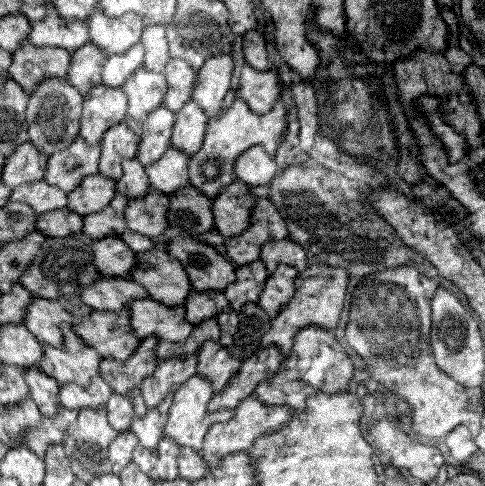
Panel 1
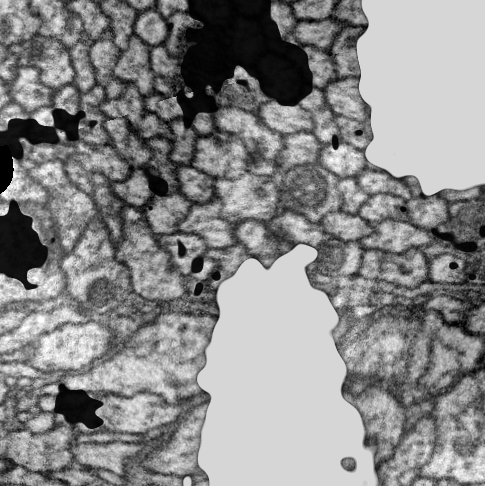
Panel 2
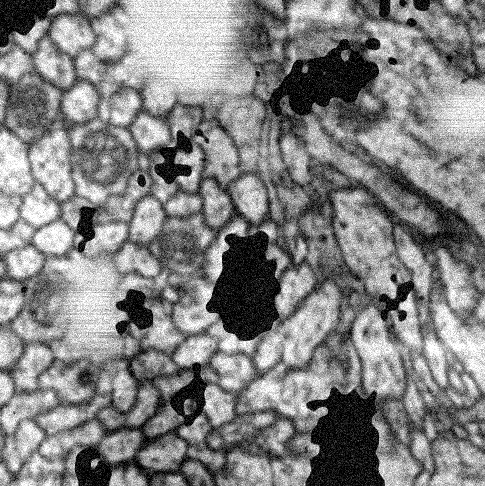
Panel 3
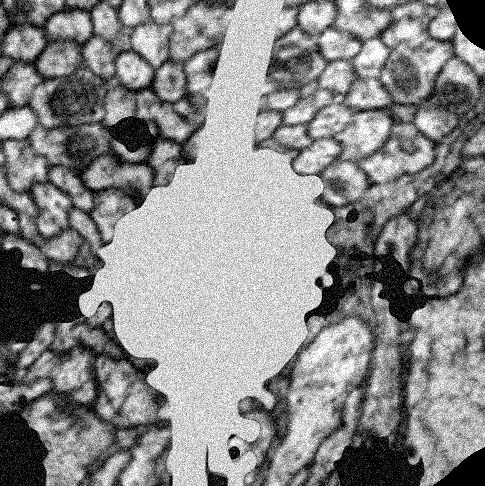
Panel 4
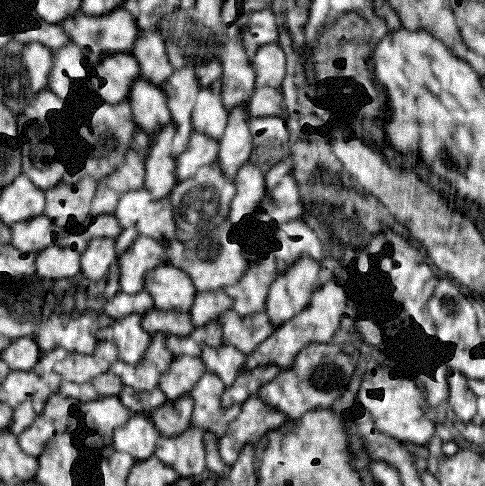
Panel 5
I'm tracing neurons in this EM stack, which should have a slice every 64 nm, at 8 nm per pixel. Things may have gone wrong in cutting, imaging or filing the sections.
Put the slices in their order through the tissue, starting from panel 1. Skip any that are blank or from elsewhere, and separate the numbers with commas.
1, 5, 2, 4, 3

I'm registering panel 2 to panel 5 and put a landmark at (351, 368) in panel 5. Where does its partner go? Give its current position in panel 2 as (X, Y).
(105, 312)

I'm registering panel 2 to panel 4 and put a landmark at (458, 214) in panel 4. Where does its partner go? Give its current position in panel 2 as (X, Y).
(392, 337)

